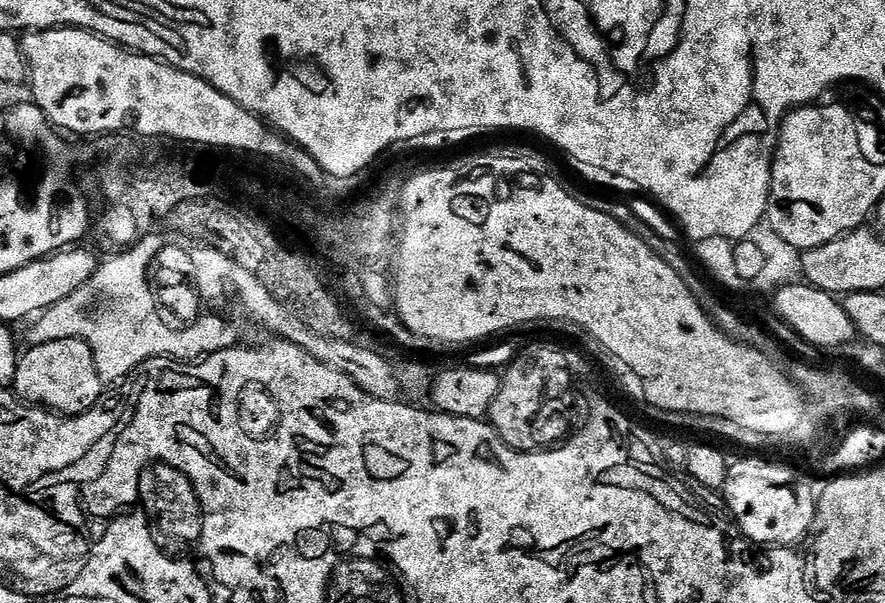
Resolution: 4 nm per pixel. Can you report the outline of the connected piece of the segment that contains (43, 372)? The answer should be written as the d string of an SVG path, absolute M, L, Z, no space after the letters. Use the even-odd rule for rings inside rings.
M52 340L50 343L33 345L27 350L17 361L12 383L13 391L21 401L68 417L88 412L93 405L101 401L104 385L95 377L92 351L84 340Z

